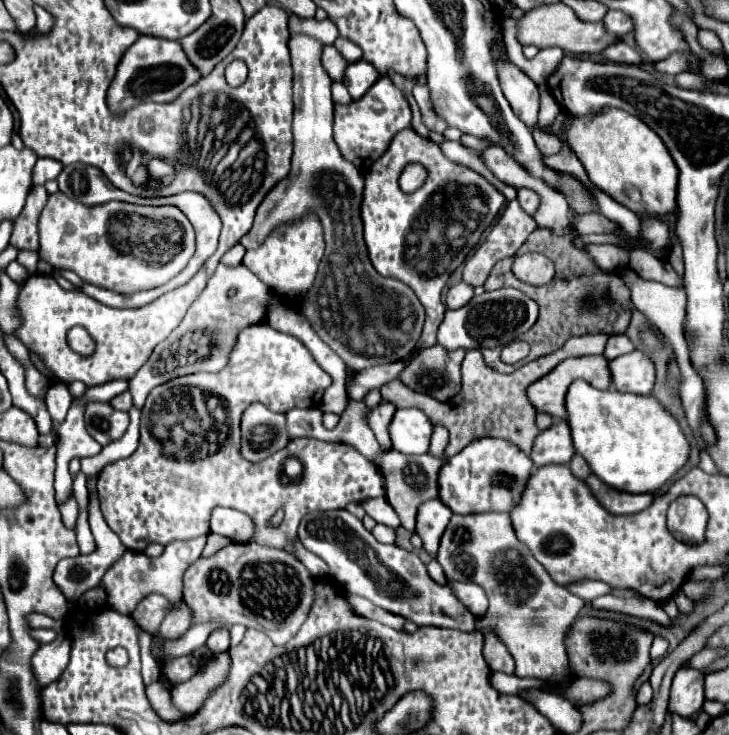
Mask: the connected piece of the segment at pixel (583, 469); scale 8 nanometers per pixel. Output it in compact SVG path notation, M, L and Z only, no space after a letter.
M578 454L572 456L572 460L568 462L568 468L570 468L580 480L584 480L584 478L588 478L588 476L592 474L590 468L588 468L588 464L586 464L586 460L584 460L582 456L578 456Z

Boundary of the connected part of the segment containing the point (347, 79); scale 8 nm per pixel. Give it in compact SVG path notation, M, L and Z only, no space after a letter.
M358 60L358 62L352 62L346 66L342 84L348 88L350 96L354 100L358 100L378 80L378 76L380 76L380 72L372 64L368 64L366 60Z

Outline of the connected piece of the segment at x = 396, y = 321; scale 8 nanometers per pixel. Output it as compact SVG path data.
M292 36L290 42L290 54L292 54L292 68L294 68L294 156L292 156L292 168L290 174L284 176L260 202L254 224L248 230L248 234L242 236L242 244L246 248L258 248L264 244L264 240L280 226L290 226L296 220L302 220L308 216L308 212L316 214L320 218L326 250L316 274L316 280L312 288L304 294L304 298L290 302L296 306L296 312L300 312L316 330L316 334L344 360L348 366L348 376L352 370L364 370L368 366L386 364L394 360L408 358L416 350L416 342L420 338L422 326L424 326L424 308L412 288L406 284L380 276L366 252L366 244L362 238L362 220L360 220L360 202L362 202L362 190L364 190L364 176L362 172L350 164L342 152L338 150L334 138L332 138L332 124L334 124L334 102L332 102L332 80L322 68L320 56L322 56L322 44L310 36Z

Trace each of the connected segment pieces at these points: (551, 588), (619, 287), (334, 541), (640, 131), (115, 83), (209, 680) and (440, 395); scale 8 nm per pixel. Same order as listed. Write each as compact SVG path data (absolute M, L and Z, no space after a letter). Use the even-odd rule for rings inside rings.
M508 514L452 516L442 536L438 562L446 576L470 580L484 588L490 600L490 616L496 616L496 628L500 628L500 636L504 636L504 644L508 644L512 656L516 656L516 676L558 684L560 672L564 672L564 646L560 644L560 636L564 636L564 628L572 624L587 602L556 584L544 566L532 560L528 548L516 540Z
M538 228L526 240L526 244L518 250L518 254L526 254L526 252L540 252L554 262L556 274L552 282L548 282L546 286L524 284L512 272L514 258L504 258L492 268L488 280L484 282L484 288L486 290L516 288L538 304L540 316L536 324L524 334L524 340L530 342L530 360L544 356L548 352L554 352L572 336L598 334L598 332L622 334L626 330L626 326L630 324L630 316L632 316L628 286L618 274L596 268L584 250L572 246L572 238L558 238L558 236L552 236L548 230Z
M348 510L310 512L300 522L298 538L306 550L328 564L330 576L350 594L364 596L372 604L400 614L418 626L440 626L460 632L476 630L476 618L454 598L450 586L438 586L428 576L426 566L414 552L396 544L380 544Z
M606 108L588 120L560 112L548 132L558 134L560 122L566 124L566 140L584 164L594 186L636 214L674 216L678 212L678 168L660 136L640 122L638 116L620 112L618 108Z
M140 36L122 56L116 76L108 88L108 108L112 114L124 114L138 104L144 102L172 102L180 96L188 86L192 86L200 74L192 64L176 40L164 40L158 36Z
M220 653L201 665L201 669L184 684L172 688L172 704L181 712L195 713L204 702L206 695L220 686L229 670L229 656Z
M440 344L424 348L410 360L408 368L402 370L400 382L416 392L430 394L440 402L450 400L460 390L460 362L464 360L464 354L464 348L446 350Z

